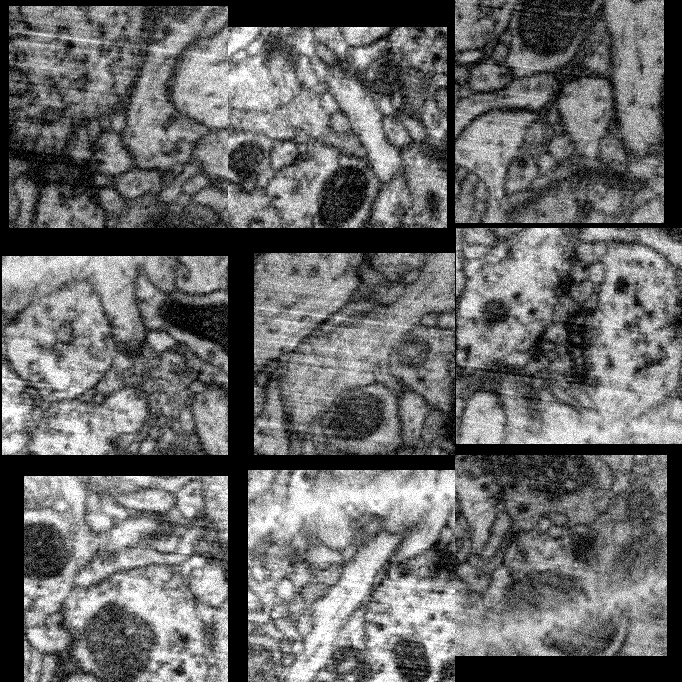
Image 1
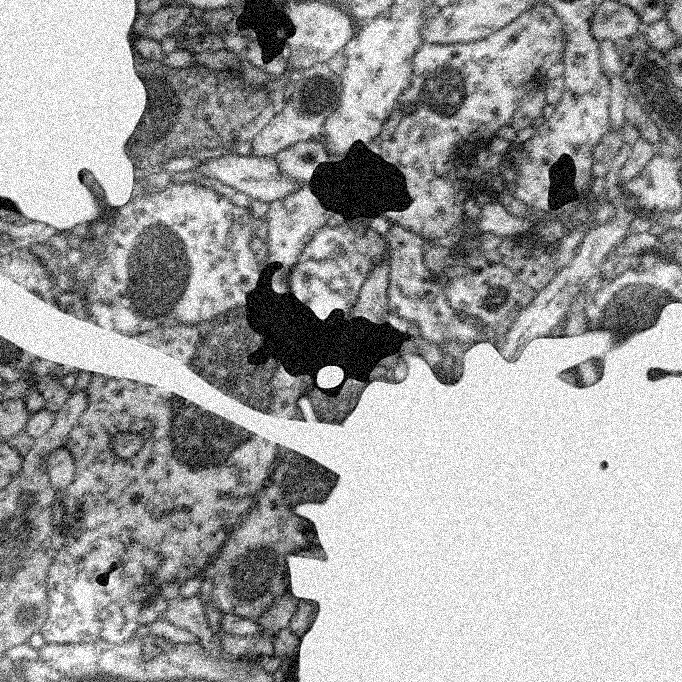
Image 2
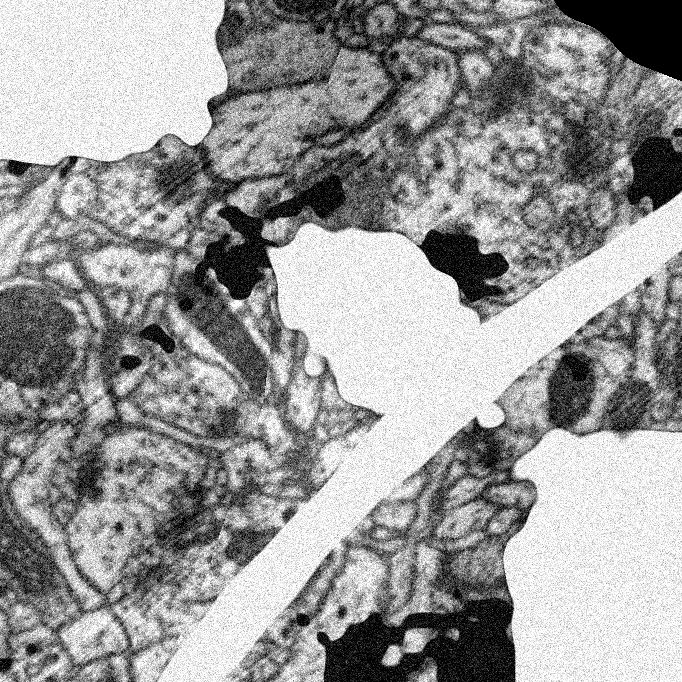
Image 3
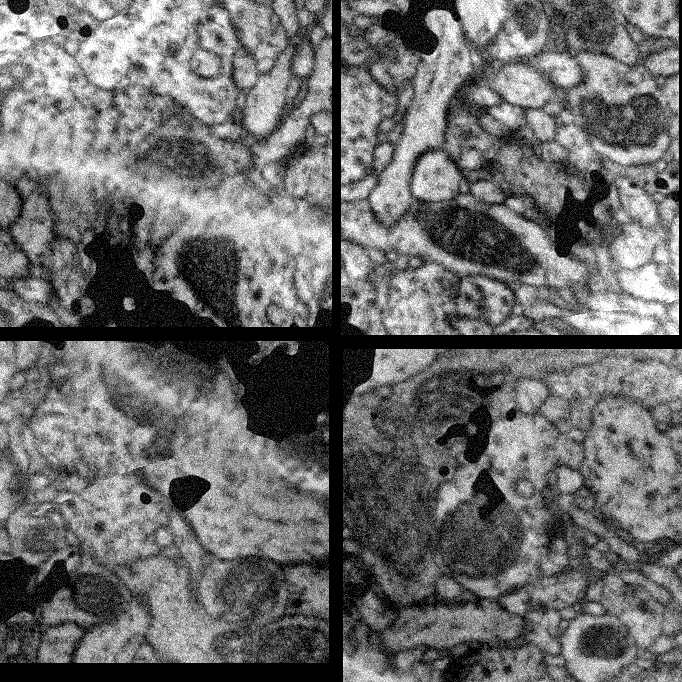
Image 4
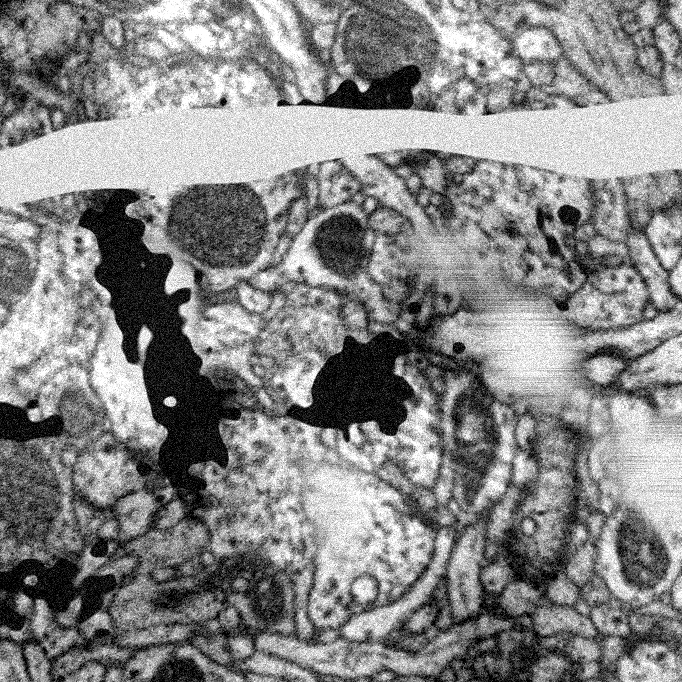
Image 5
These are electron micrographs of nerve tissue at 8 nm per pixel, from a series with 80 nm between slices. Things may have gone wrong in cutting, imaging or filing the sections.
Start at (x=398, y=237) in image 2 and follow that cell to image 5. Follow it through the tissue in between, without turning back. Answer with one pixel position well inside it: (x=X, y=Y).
(x=332, y=247)

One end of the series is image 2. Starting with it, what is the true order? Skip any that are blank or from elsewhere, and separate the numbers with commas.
2, 3, 1, 5, 4

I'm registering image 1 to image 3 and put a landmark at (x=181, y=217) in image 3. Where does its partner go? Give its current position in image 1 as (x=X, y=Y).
(x=96, y=615)

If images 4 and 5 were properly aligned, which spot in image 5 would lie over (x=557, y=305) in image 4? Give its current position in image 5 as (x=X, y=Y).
(x=444, y=538)

